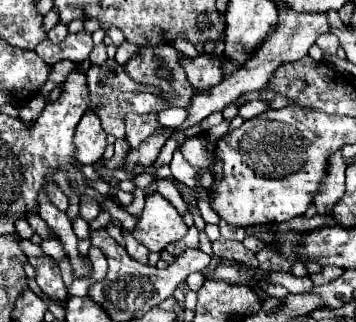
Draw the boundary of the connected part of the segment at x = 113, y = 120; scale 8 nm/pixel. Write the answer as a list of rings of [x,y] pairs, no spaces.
[[[108,59],[102,67],[90,67],[86,71],[86,81],[88,81],[88,99],[90,99],[90,111],[96,111],[96,115],[102,121],[102,127],[108,135],[116,139],[124,139],[124,115],[134,111],[134,113],[156,113],[164,111],[168,105],[160,99],[160,91],[156,87],[144,87],[140,83],[134,83],[124,69],[114,61]]]

